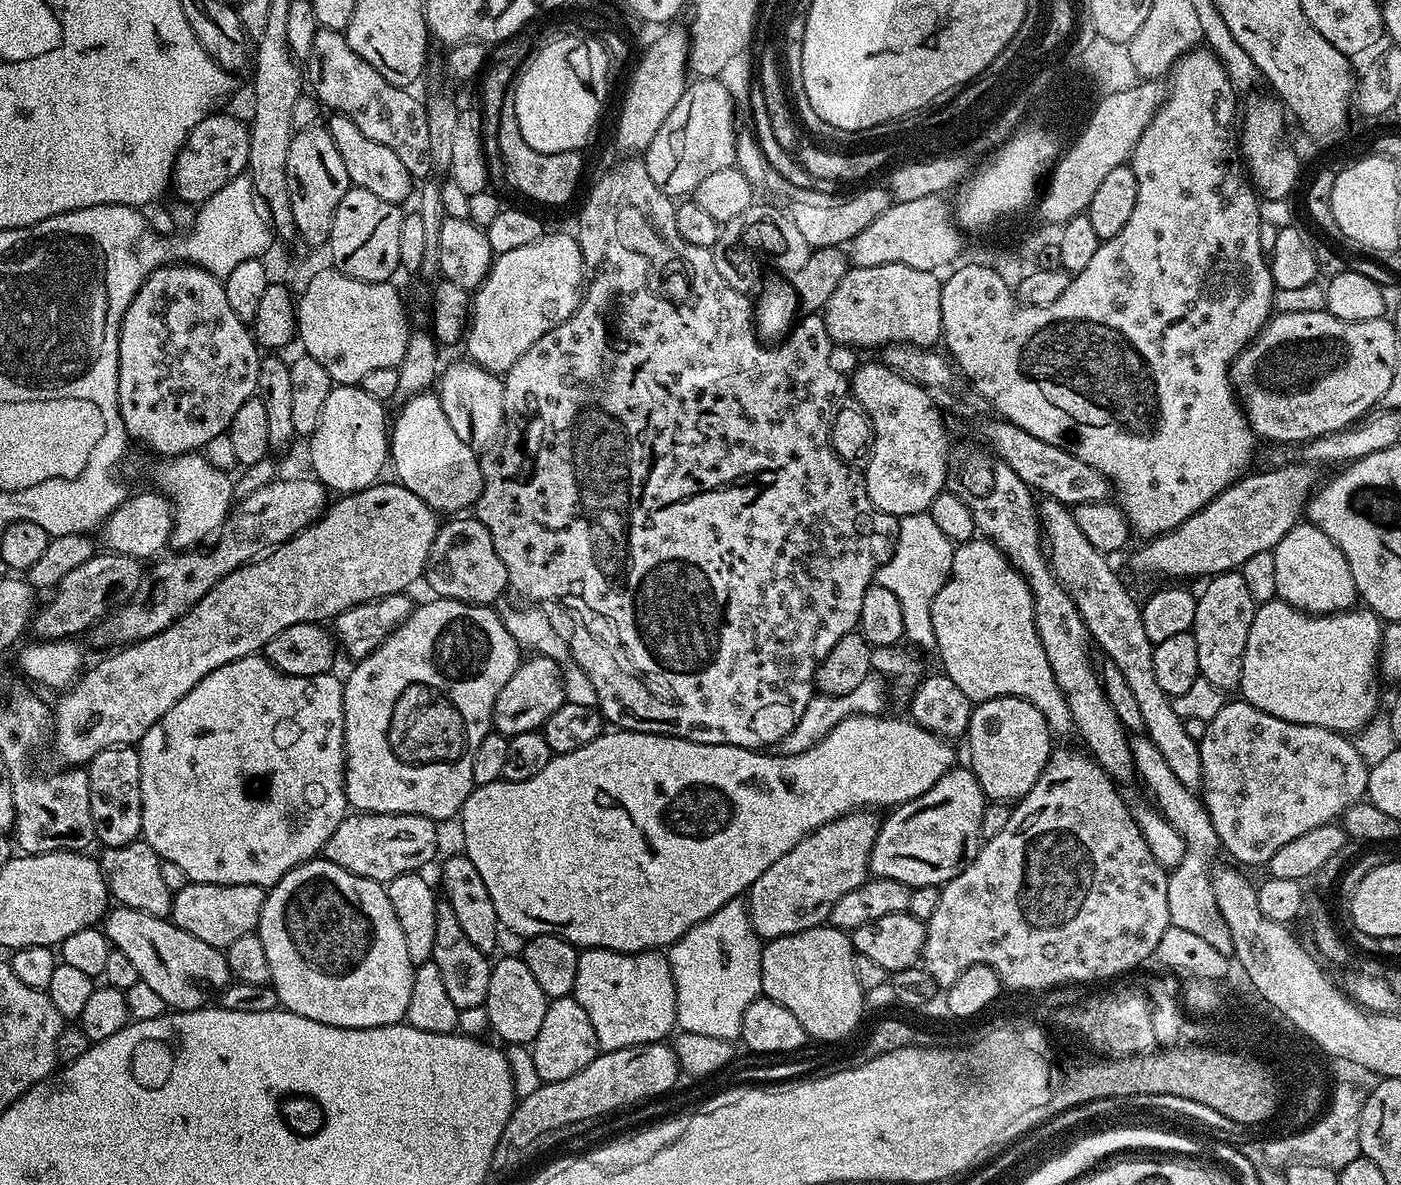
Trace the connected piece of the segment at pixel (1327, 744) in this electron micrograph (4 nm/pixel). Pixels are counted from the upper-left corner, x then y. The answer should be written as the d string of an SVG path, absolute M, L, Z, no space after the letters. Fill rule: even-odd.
M1243 698L1232 699L1203 725L1204 733L1198 736L1204 767L1202 803L1210 814L1210 822L1214 822L1221 849L1228 851L1237 865L1264 866L1281 846L1294 842L1298 834L1339 821L1350 806L1361 803L1368 791L1370 765L1347 735L1317 724L1282 722L1282 718L1258 710Z

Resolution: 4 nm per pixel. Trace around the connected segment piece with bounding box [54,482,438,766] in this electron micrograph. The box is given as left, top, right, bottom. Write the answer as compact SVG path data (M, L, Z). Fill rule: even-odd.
M377 482L360 492L341 495L337 499L340 500L337 504L335 501L315 524L298 533L293 540L287 540L279 548L273 548L269 555L254 560L250 564L244 564L238 570L231 572L229 576L219 580L215 588L210 589L200 599L199 604L192 607L191 612L184 613L175 624L171 624L164 632L159 632L158 635L145 640L139 640L136 644L121 647L119 650L113 651L116 653L113 656L106 657L101 664L94 665L92 669L89 667L79 677L76 684L71 687L71 690L64 694L66 696L62 697L57 704L54 704L54 745L56 744L56 756L61 760L61 765L84 766L87 765L89 760L94 759L98 754L102 754L102 750L107 748L139 745L140 739L146 734L146 730L150 730L150 726L154 726L154 722L158 722L162 718L162 714L166 714L166 710L170 710L170 706L174 706L187 692L194 690L194 686L198 682L202 682L202 678L206 678L206 674L218 670L218 666L226 666L235 660L257 655L270 642L270 638L274 638L274 634L282 634L282 630L286 630L286 626L332 622L335 621L336 617L359 604L368 604L372 600L381 600L387 596L398 596L407 593L409 591L408 587L419 576L421 579L425 575L428 567L428 555L434 546L438 529L438 516L430 506L426 506L426 502L422 502L422 498L410 494L410 490L403 488L399 482L384 483Z

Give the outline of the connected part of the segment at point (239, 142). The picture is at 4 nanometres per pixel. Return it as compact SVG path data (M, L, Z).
M219 112L202 118L202 122L198 122L198 126L190 130L172 171L171 191L176 191L178 199L185 200L193 206L203 204L205 200L218 194L222 186L226 186L234 178L245 175L248 166L249 125L236 116L227 116L226 113Z

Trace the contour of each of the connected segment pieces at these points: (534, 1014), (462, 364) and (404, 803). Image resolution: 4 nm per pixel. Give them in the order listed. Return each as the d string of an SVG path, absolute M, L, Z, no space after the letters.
M519 955L508 956L505 960L495 961L492 964L492 973L490 974L490 990L482 1005L488 1014L488 1028L491 1031L496 1031L505 1040L505 1045L531 1045L532 1039L538 1034L538 1029L542 1027L542 1018L546 1018L549 999L550 997L542 990L542 986L538 986L534 974L530 974L530 966L526 966L526 962Z
M467 358L456 360L438 376L438 395L442 414L462 442L477 450L496 440L496 435L506 428L504 422L504 382L497 373L487 372Z
M439 598L429 599L429 604L424 604L415 609L412 615L396 629L392 635L386 638L386 642L382 642L382 646L378 646L371 652L369 656L364 657L355 665L356 669L349 674L348 680L343 681L344 685L344 789L348 795L349 805L357 813L367 814L414 814L415 816L425 816L437 822L443 822L451 818L459 817L460 807L466 802L466 798L473 790L472 779L474 778L474 750L478 750L478 746L482 743L482 738L486 738L486 734L492 728L492 711L494 710L494 702L498 698L498 694L502 694L502 686L506 686L506 682L510 682L510 678L514 678L514 672L518 670L522 663L522 649L518 641L512 637L510 630L506 630L506 626L502 626L499 611L492 606L481 606L478 604L463 604L457 600L442 600Z

